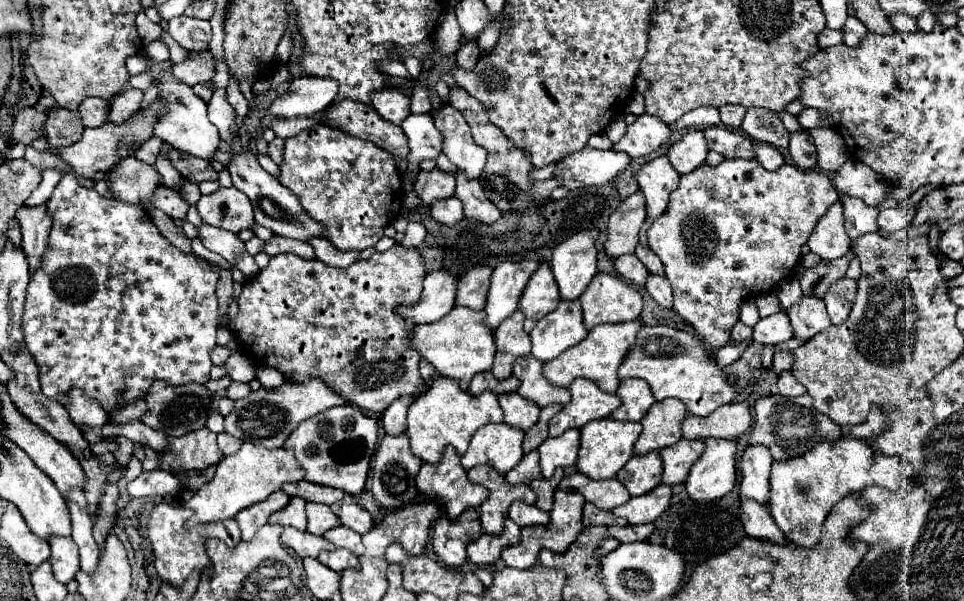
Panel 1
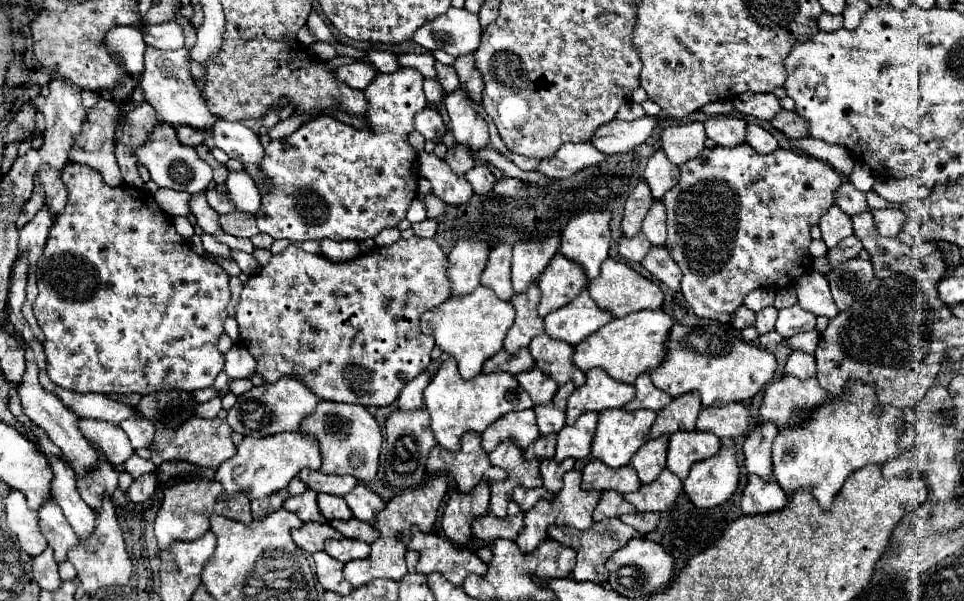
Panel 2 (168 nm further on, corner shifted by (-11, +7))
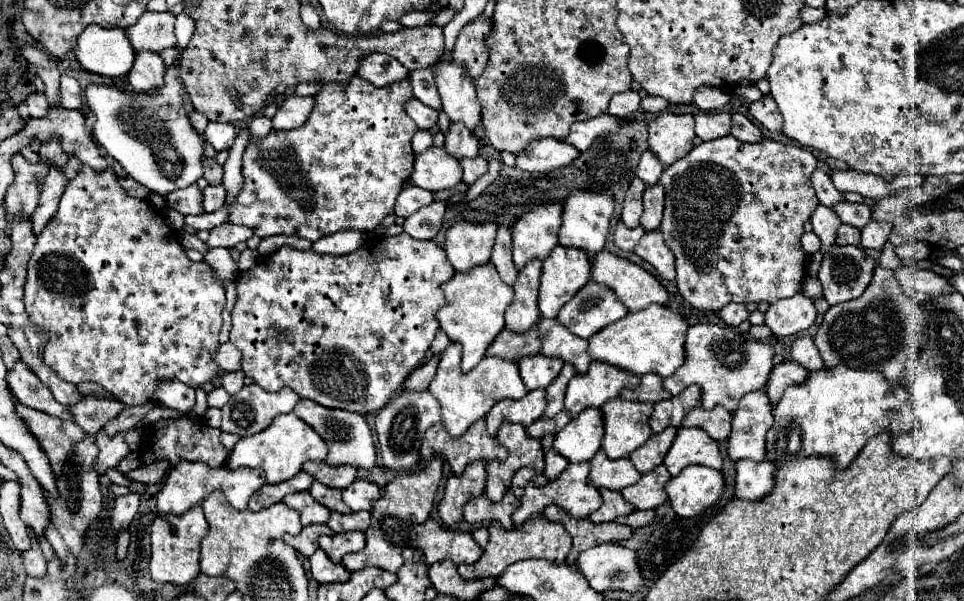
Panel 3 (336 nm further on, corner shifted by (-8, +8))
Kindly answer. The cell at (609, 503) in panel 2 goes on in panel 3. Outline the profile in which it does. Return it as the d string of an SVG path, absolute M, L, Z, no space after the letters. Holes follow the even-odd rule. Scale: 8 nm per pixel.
M599 489L601 497L603 497L603 505L589 515L589 519L593 523L605 523L605 521L613 521L619 515L629 515L631 511L635 511L635 507L623 499L621 493L611 491L611 489Z

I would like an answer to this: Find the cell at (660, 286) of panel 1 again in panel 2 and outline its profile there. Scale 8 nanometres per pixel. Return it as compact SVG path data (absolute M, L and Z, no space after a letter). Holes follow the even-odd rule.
M650 248L648 256L644 256L642 266L660 282L664 282L672 290L680 290L680 278L682 272L678 264L672 260L670 252L666 248Z

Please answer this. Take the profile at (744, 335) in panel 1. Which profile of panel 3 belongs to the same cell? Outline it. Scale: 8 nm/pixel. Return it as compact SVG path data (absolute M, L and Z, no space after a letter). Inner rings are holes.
M729 303L729 305L725 305L717 315L719 315L721 321L725 321L727 325L735 325L735 327L737 327L739 323L743 323L743 321L749 317L749 311L747 311L747 307L741 305L741 303Z

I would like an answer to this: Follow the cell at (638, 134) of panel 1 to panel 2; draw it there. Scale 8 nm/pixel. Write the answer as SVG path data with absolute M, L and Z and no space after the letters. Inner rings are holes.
M644 116L634 122L626 120L612 120L604 124L604 128L598 128L592 136L592 146L596 146L604 154L620 154L628 152L636 146L640 146L656 126L658 118Z

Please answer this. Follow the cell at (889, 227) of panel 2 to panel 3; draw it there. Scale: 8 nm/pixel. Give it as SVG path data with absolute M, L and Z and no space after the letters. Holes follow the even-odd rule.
M869 221L865 229L861 231L861 245L871 247L871 249L883 249L887 243L887 237L891 233L891 223L885 221Z

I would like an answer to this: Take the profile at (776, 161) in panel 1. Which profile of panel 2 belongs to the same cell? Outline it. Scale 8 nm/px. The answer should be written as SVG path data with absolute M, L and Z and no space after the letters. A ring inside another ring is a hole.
M748 122L748 128L746 128L746 144L750 144L760 154L770 154L778 148L776 138L768 130L752 122Z

